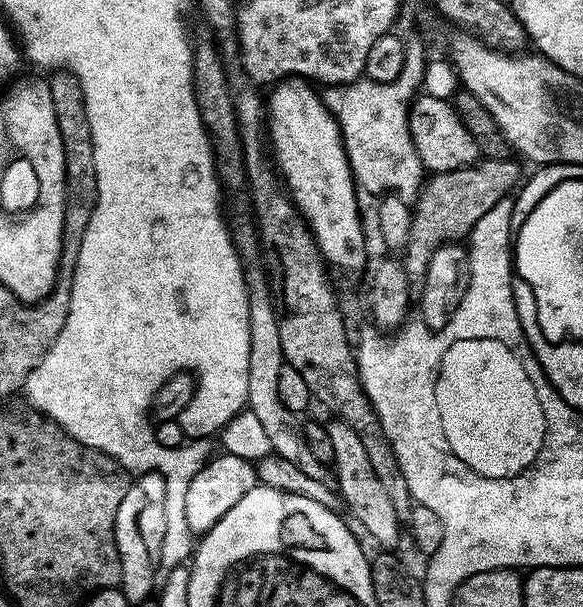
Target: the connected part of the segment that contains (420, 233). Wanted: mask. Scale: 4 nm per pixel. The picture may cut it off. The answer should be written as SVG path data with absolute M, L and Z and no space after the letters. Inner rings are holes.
M485 158L479 160L477 165L459 168L458 171L442 172L431 174L424 182L423 188L416 198L412 207L412 219L410 227L410 237L407 240L407 247L402 251L404 270L407 275L408 291L412 300L418 301L425 290L426 271L429 270L430 259L434 257L434 252L441 245L456 243L463 240L470 231L476 229L478 220L494 207L502 198L509 196L521 182L519 165L511 158L494 160Z

